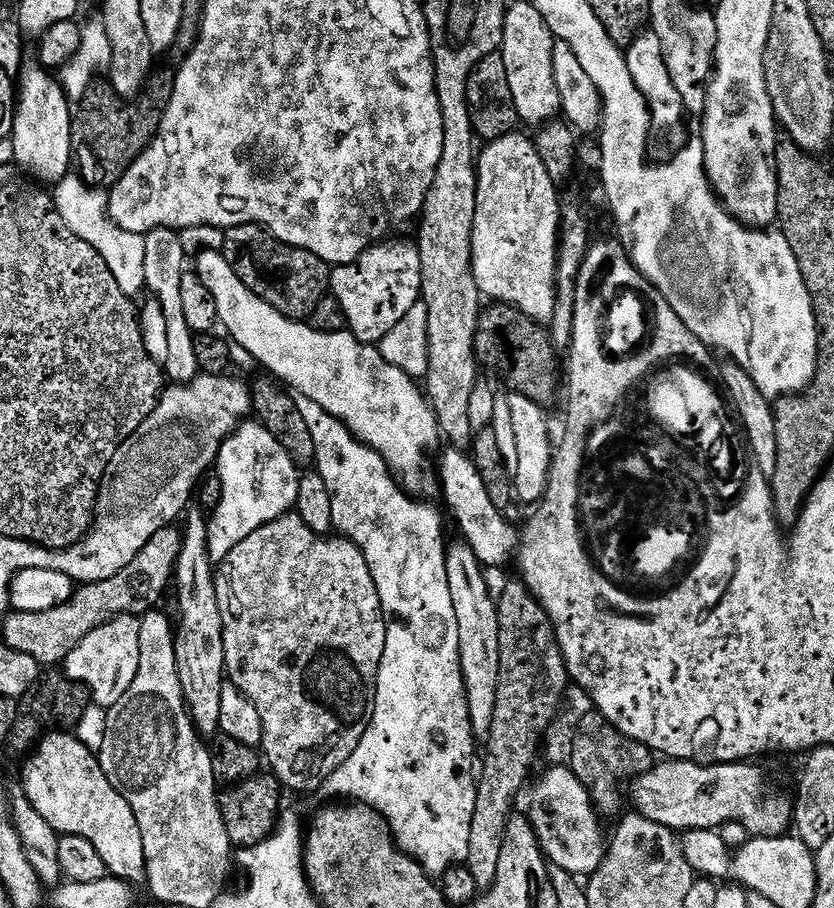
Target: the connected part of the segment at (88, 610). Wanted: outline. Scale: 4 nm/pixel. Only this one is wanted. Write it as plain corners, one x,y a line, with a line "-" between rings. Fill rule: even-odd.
176,526
164,528
158,534
154,534
154,538
150,538
150,542
136,555
134,562
130,562
130,566
126,566
126,570
122,570
114,578
103,580
98,584
83,585
67,604
44,613
12,612
8,619
3,621
2,639
16,652
34,658
41,666
63,665
64,661
68,659
68,655
80,645
82,638
89,636
95,628
102,627
103,624
121,614
143,614
153,611
159,605
156,603
163,598
164,591
167,588
169,591
170,585
173,583
176,575
176,563
180,558
183,546
184,538
179,527
177,529

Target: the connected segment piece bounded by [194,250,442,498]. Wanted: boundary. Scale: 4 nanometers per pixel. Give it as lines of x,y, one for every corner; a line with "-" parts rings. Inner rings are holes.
223,251
202,253
196,260
194,271
213,299
219,323
222,328
224,324
231,343
239,351
241,348
246,355
253,356
268,371
265,373
269,377
275,378
293,393
310,398
315,404
322,406
322,410
342,421
357,440
375,450
388,463
388,467
413,497
428,498
424,496
437,495
437,477
433,473
431,476
424,467
428,464
428,452
435,450
436,443
441,443
440,427
436,425
436,415
432,413
432,406
425,393
416,389
417,381
413,377
407,376
393,364
387,364
375,347
363,346
348,330
334,334
315,332
311,323
293,322
287,316
281,316
278,309
271,308
266,301
258,299
236,277
236,271
232,269
232,263
225,258

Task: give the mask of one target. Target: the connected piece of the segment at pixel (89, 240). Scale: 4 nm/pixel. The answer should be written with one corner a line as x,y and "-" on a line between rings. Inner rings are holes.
69,174
55,185
54,207
64,221
69,233
84,240
106,262
110,274
118,282
119,289
130,298
144,292
144,266
146,246
144,237
130,236
120,231
108,218
108,192
89,188
79,175

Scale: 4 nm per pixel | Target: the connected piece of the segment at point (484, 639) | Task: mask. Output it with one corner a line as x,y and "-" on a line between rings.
457,542
448,548
446,578
450,590
450,602
454,602
454,618
458,618
458,642
460,643
460,665
464,675
464,691
468,693
468,717
472,719
472,730
477,737
487,737
492,731
492,715
499,682
499,624
497,601
488,589
486,569
474,554
470,545

